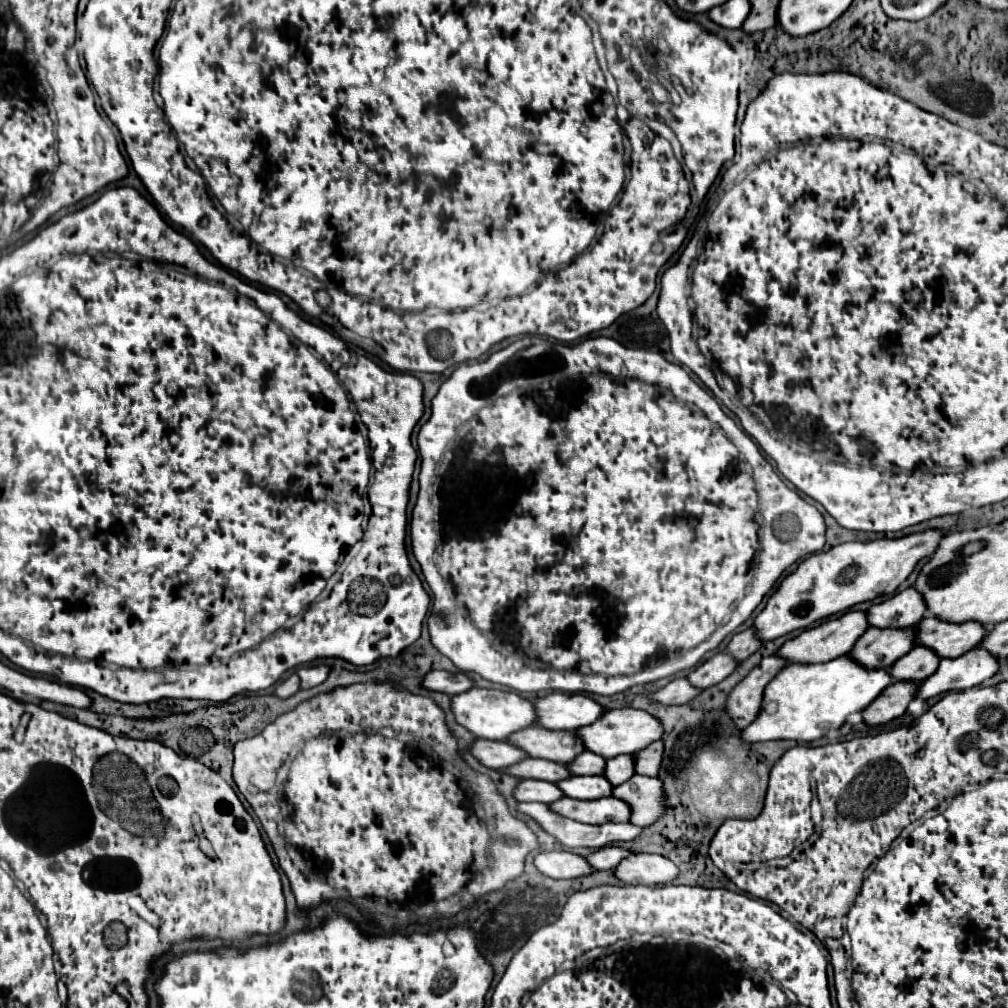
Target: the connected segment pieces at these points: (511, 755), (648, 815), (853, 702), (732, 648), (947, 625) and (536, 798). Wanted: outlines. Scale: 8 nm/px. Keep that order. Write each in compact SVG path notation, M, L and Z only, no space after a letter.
M476 740L472 746L472 754L488 768L506 768L512 764L518 764L528 758L528 754L522 754L518 746L510 746L510 742L494 742L494 740Z
M634 774L630 780L614 788L614 796L632 806L630 822L642 828L652 826L666 810L666 792L662 790L662 780L658 778Z
M848 654L822 664L790 664L774 678L764 692L758 718L742 732L746 742L796 740L812 742L826 736L828 730L840 728L854 712L862 712L878 694L894 682L888 670L866 670Z
M748 628L740 634L736 634L730 644L728 644L728 652L738 658L738 662L746 660L750 654L754 654L758 648L762 646L762 640L756 640L756 630Z
M930 614L918 622L918 644L932 648L942 658L958 658L982 642L988 628L978 622L946 622Z
M522 780L514 790L514 796L518 802L546 802L546 804L564 798L562 790L558 790L556 784L550 784L546 780Z

